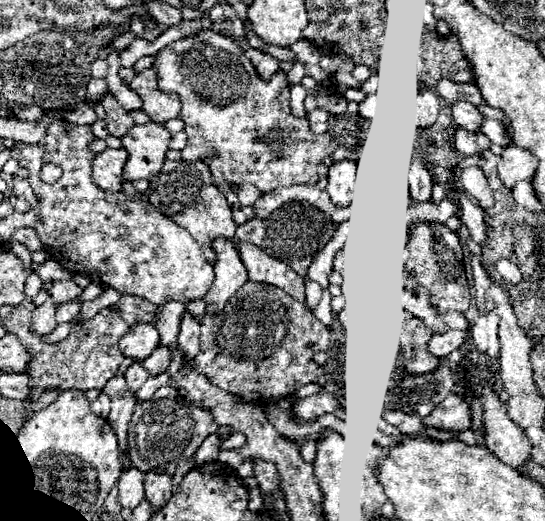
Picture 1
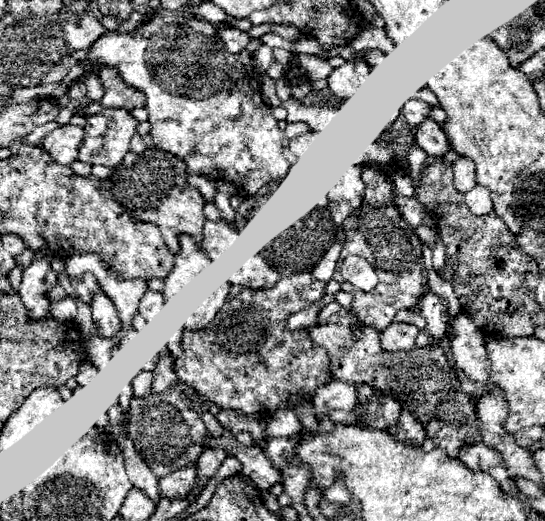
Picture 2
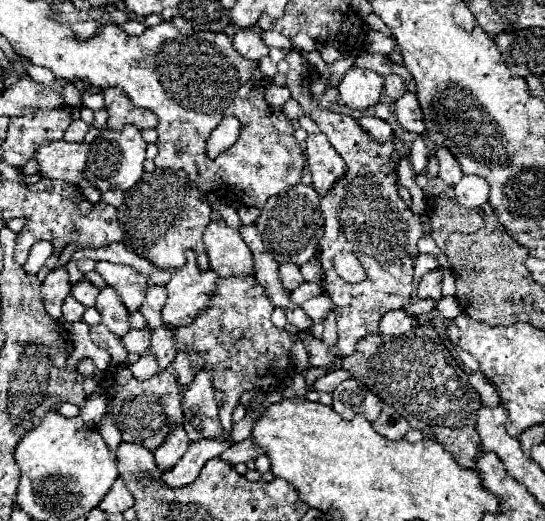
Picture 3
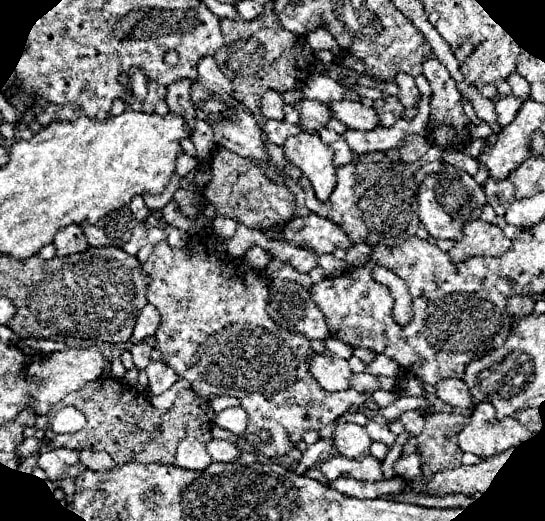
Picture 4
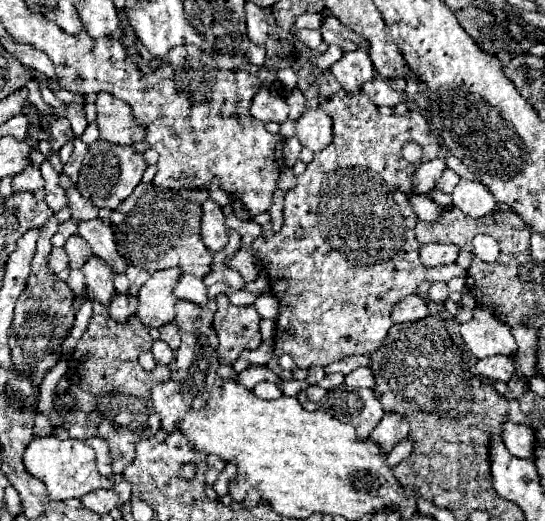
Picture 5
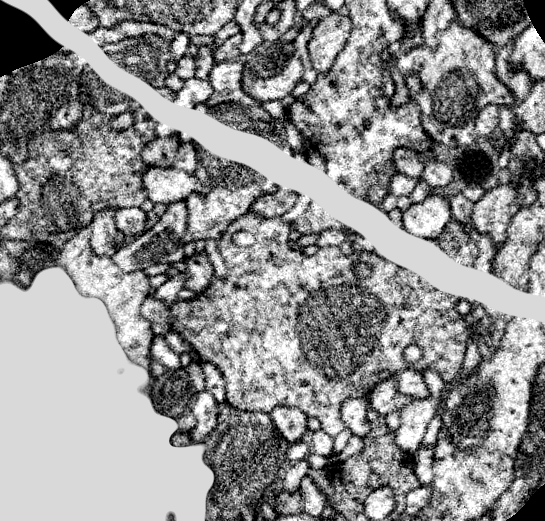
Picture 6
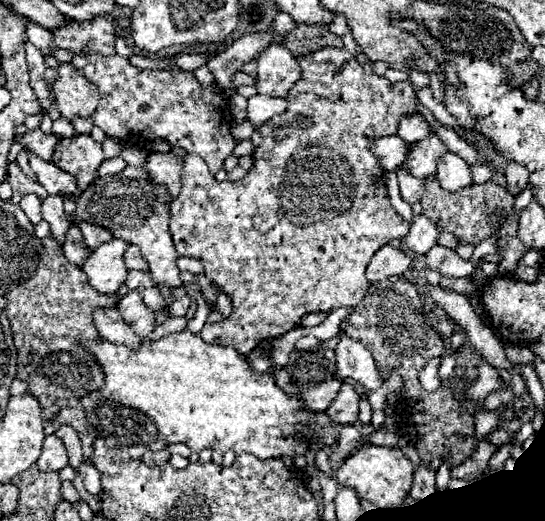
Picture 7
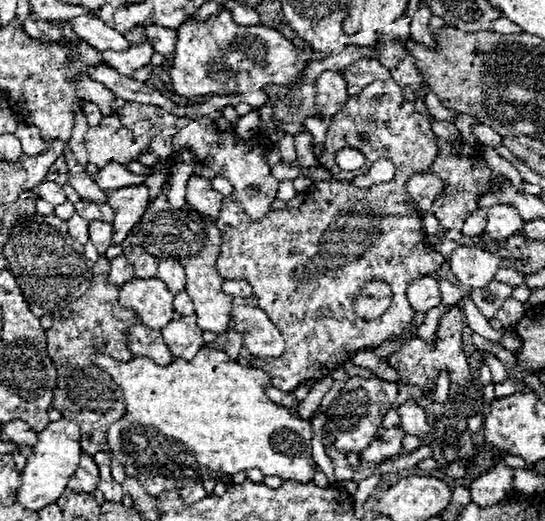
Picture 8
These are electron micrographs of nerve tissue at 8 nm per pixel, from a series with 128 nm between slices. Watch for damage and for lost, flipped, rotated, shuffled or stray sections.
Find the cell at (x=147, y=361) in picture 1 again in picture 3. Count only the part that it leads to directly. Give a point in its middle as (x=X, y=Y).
(x=136, y=341)

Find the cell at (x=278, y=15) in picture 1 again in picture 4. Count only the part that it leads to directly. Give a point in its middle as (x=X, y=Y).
(x=484, y=437)

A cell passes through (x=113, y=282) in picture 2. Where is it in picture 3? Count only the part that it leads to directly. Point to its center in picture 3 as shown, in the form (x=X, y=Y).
(x=131, y=286)

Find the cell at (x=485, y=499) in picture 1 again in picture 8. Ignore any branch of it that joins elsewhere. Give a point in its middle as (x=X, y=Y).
(x=209, y=417)

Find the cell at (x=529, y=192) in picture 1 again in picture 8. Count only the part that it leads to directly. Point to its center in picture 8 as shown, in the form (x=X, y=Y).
(x=503, y=222)

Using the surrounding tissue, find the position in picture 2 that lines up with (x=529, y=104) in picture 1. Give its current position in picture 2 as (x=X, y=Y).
(x=488, y=109)

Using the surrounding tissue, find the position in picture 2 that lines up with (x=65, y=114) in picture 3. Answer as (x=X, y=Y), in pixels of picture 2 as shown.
(x=52, y=100)

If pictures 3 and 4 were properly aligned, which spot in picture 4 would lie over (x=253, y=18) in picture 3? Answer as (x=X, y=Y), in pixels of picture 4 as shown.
(x=468, y=405)

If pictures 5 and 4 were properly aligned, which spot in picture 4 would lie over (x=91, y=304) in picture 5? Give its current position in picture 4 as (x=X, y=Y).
(x=359, y=95)

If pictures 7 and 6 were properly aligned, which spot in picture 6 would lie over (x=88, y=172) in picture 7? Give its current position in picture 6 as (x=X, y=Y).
(x=256, y=95)

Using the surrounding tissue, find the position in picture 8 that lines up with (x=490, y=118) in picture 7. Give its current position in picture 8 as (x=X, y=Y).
(x=538, y=156)

